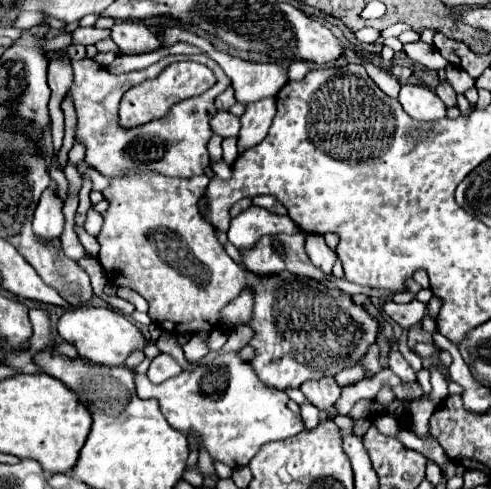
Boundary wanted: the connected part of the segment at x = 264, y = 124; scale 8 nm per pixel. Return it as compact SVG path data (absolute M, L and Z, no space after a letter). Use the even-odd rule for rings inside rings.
M263 98L247 106L245 114L241 116L241 130L237 136L239 154L257 146L267 136L275 112L275 98Z

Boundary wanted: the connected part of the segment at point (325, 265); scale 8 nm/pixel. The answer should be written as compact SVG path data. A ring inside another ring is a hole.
M307 234L307 254L309 254L311 262L313 262L319 270L323 270L323 272L327 272L327 274L331 272L333 264L337 262L337 252L331 250L331 248L325 244L325 240L323 240L321 234Z

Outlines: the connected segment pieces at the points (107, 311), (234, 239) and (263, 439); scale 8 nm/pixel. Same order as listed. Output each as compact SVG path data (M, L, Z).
M93 306L67 310L59 320L59 336L69 344L73 344L79 356L107 366L121 366L131 352L145 350L151 344L139 332L139 328L133 322L129 322L123 314L113 312L111 308L93 308Z
M249 206L231 220L227 238L235 248L251 248L265 234L299 234L301 228L289 218L271 214L265 208Z
M223 354L215 358L207 368L197 368L193 372L181 372L179 376L163 382L163 384L153 384L146 375L135 374L135 385L137 396L143 400L155 398L159 402L159 408L165 416L165 420L183 432L189 438L189 448L193 450L207 450L213 460L219 460L231 468L241 468L247 466L249 460L259 452L261 446L281 440L281 438L291 438L293 434L301 432L301 416L293 414L287 408L289 396L285 392L265 388L249 368L247 362L237 358L237 354Z

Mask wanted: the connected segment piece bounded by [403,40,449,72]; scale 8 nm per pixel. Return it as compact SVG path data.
M421 40L404 44L403 50L411 60L417 60L419 64L423 64L425 68L429 68L432 71L438 72L441 69L445 69L449 64L434 46Z

